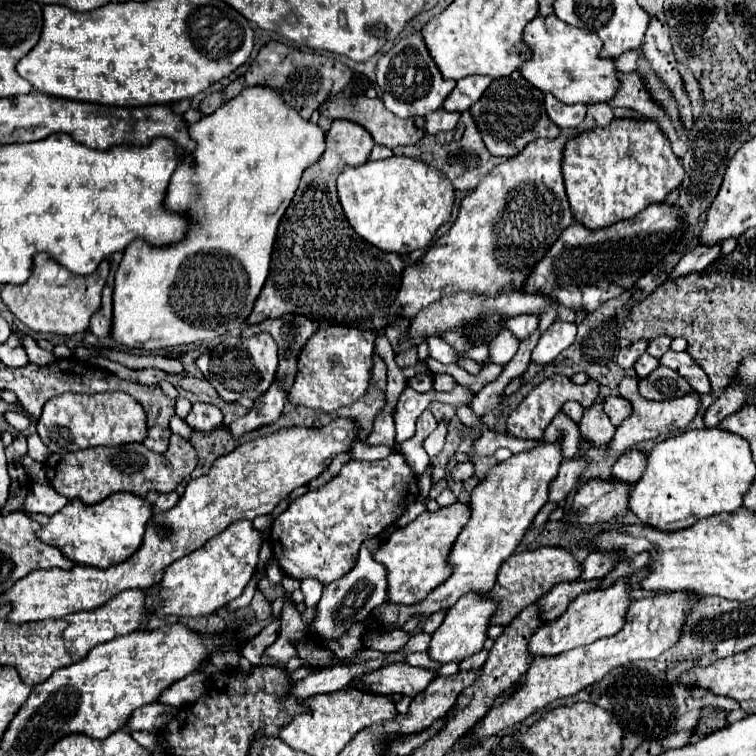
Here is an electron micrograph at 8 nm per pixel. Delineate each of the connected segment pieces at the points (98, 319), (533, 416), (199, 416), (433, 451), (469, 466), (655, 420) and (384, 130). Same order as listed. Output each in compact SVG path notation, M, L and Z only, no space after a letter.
M106 284L102 292L102 308L92 316L90 332L98 338L106 338L110 336L110 328L112 328L112 286Z
M554 374L550 378L546 378L542 384L538 384L536 388L530 390L530 394L520 402L520 406L508 416L506 422L506 434L520 438L520 440L542 440L544 438L544 430L546 426L554 420L554 416L558 412L562 412L562 406L570 400L580 402L582 408L590 408L600 396L600 382L598 380L588 380L582 386L576 386L568 376L562 374Z
M194 404L186 416L186 424L194 430L214 430L222 424L222 412L214 404Z
M446 418L438 420L436 430L424 440L424 450L428 452L430 458L434 458L442 450L444 438L446 438L446 432L448 432L448 426L450 426L450 420L446 420Z
M460 462L460 464L456 464L456 466L450 470L450 476L452 476L452 480L456 480L456 482L464 482L464 480L472 478L472 474L474 474L474 464L472 464L472 462Z
M622 378L620 386L618 386L620 394L624 398L628 398L632 402L632 408L634 408L634 414L624 420L618 428L616 428L616 434L610 442L610 452L612 454L622 454L626 448L634 446L636 442L642 442L642 440L654 440L662 434L670 434L670 432L676 432L678 428L686 428L694 416L698 414L698 408L700 408L700 394L698 392L690 392L688 396L682 396L682 398L676 398L676 400L666 400L666 402L650 402L646 398L642 398L638 394L638 382L636 378Z
M348 96L348 98L334 98L334 100L326 100L322 106L320 106L320 114L336 120L336 118L342 118L342 120L352 120L360 126L364 126L376 144L382 144L382 146L388 146L388 148L396 148L396 146L408 146L408 144L416 144L422 136L424 136L424 130L418 128L414 124L412 118L398 118L394 116L392 112L388 112L388 108L384 108L384 102L380 98L372 100L372 98L366 98L366 96Z

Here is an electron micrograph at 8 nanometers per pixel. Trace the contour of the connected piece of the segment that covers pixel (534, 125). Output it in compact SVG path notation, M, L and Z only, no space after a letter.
M518 70L506 78L496 78L488 86L488 92L484 92L484 96L470 108L470 112L492 156L512 158L520 154L524 146L520 140L522 136L552 140L552 138L558 138L560 134L560 128L556 128L556 124L548 120L548 114L544 110L544 94L538 88L532 88L532 84L528 84L528 80L524 80L524 76L520 76Z

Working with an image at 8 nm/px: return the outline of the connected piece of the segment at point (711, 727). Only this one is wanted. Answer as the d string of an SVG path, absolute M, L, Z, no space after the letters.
M702 708L702 718L698 720L696 734L706 736L716 730L722 730L726 726L726 714L728 712L720 710L720 708Z

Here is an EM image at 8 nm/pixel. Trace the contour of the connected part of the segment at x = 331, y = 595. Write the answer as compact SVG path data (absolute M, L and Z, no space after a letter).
M378 538L364 540L358 554L358 564L340 580L324 586L322 598L316 606L316 616L308 626L308 634L314 640L338 640L356 622L364 622L386 600L386 568L372 560L372 552L380 546Z

